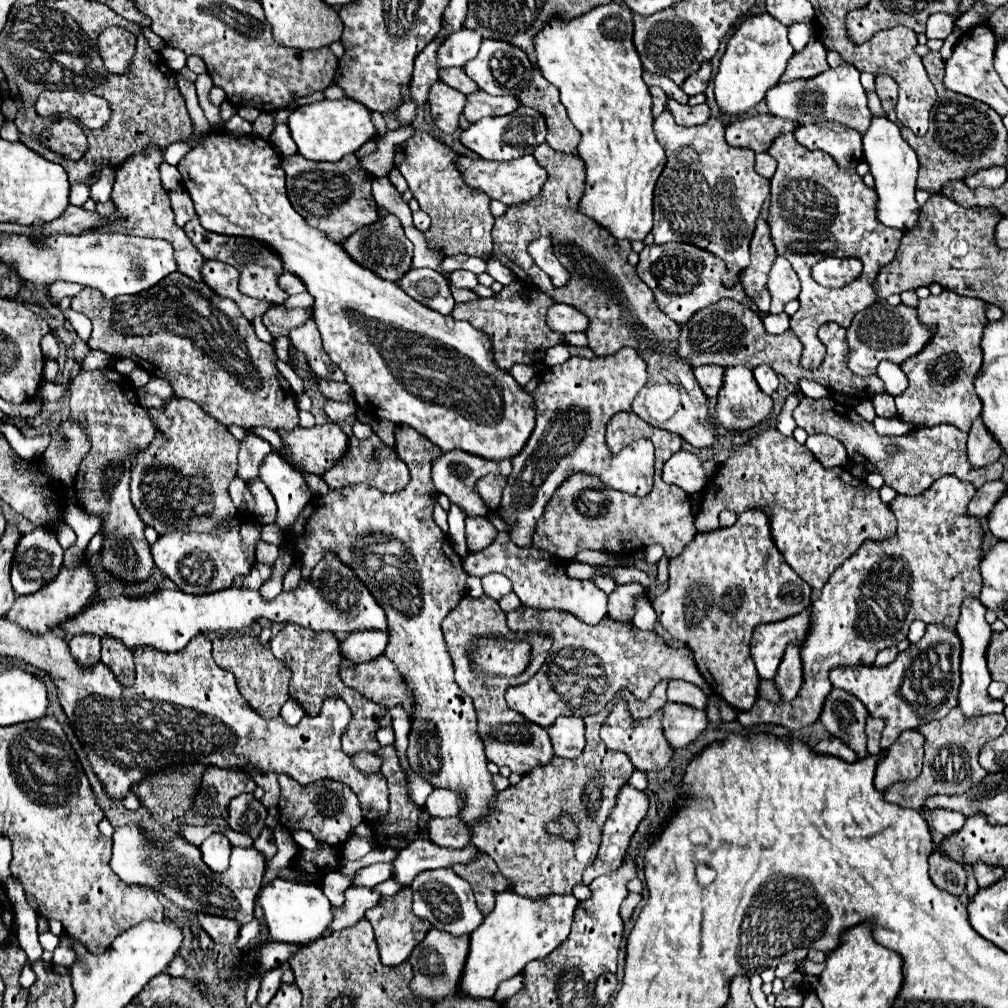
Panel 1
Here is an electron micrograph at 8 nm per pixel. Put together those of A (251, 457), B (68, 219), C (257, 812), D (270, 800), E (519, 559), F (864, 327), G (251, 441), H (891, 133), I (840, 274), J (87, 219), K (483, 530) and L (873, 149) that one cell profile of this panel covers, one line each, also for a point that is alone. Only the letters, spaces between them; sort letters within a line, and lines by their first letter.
A G
B J
C
D
E
F
H L
I
K

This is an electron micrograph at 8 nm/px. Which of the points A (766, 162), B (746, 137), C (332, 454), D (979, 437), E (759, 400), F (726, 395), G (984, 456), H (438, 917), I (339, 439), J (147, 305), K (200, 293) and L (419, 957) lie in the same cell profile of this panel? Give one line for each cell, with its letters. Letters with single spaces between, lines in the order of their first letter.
A
B
C I
D G
E F
H
J K
L

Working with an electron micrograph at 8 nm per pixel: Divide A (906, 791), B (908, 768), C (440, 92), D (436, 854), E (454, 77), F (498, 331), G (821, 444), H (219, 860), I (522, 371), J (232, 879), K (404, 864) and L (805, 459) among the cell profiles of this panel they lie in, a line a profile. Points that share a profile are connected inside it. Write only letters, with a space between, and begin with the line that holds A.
A
B
C
D K
E
F
G
H
I
J
L

